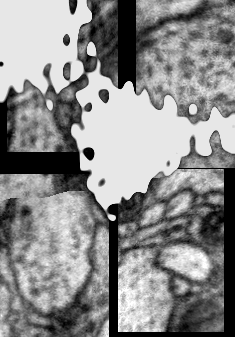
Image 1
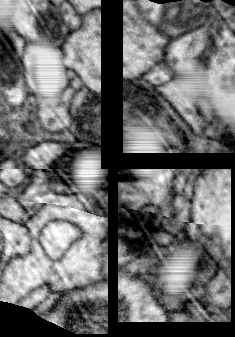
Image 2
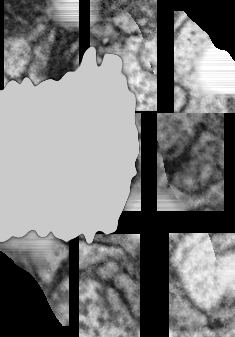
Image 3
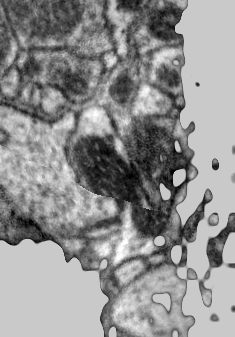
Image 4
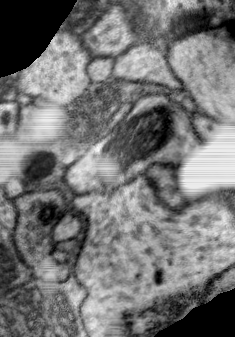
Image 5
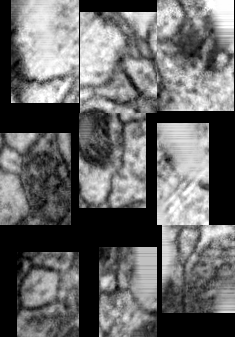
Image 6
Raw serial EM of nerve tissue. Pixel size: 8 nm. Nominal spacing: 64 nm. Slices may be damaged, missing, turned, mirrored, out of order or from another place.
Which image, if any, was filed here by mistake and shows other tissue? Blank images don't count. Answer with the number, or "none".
1

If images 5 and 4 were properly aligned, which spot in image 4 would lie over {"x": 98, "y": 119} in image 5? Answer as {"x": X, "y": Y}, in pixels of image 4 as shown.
{"x": 154, "y": 159}

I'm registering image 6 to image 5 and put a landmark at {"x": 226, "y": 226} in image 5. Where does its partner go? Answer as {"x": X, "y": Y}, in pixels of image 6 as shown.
{"x": 200, "y": 95}

